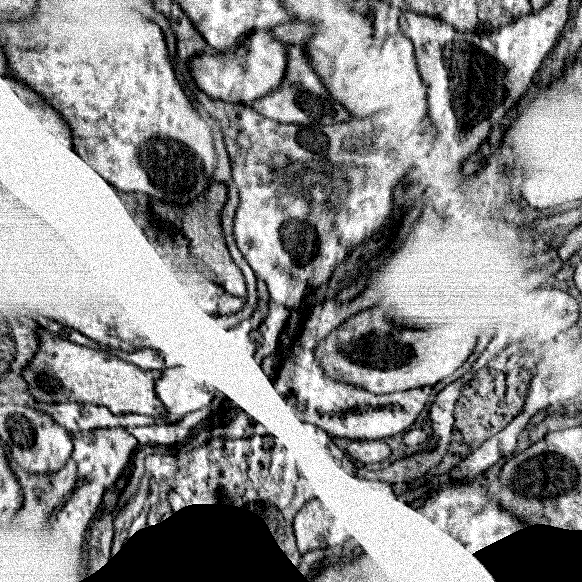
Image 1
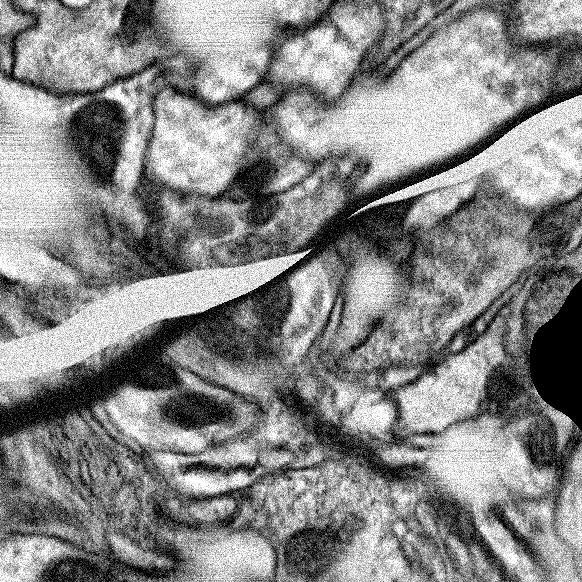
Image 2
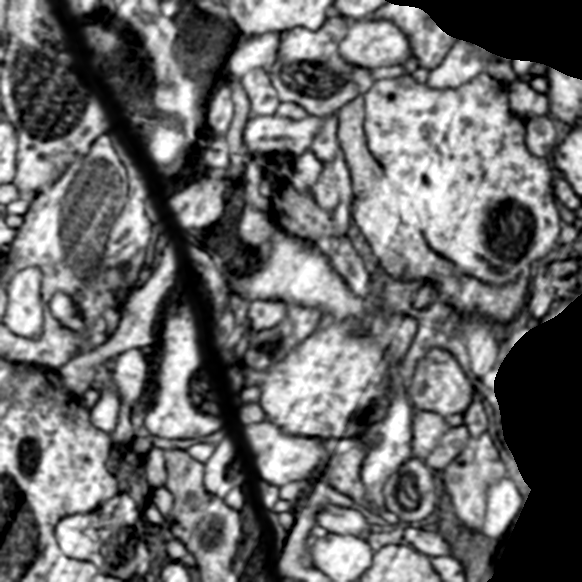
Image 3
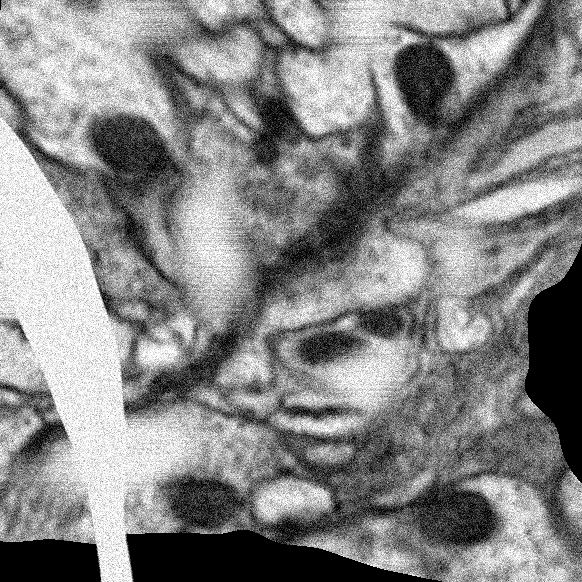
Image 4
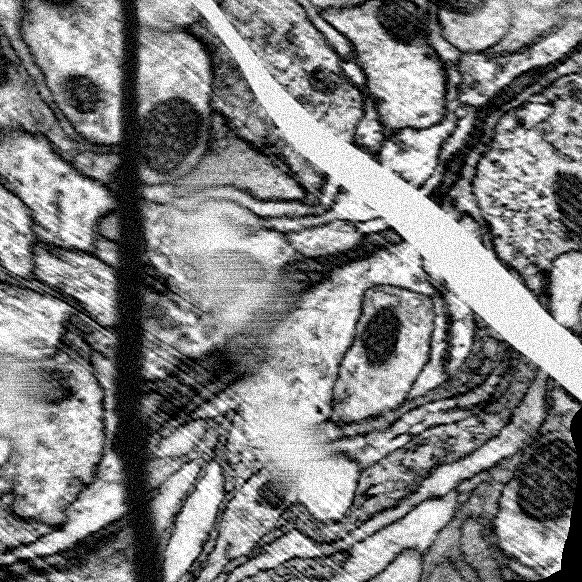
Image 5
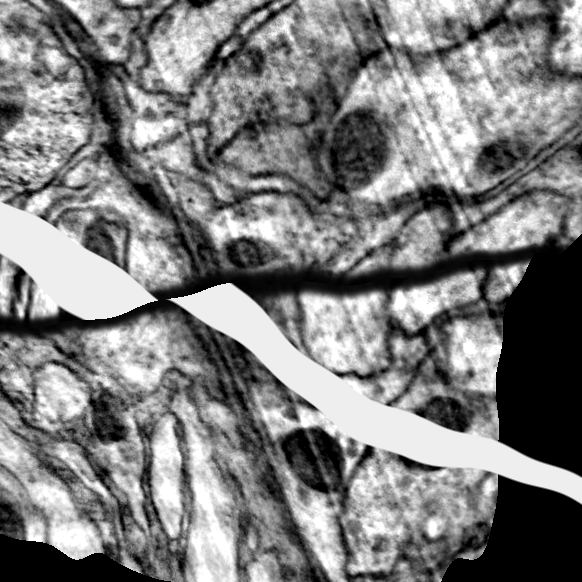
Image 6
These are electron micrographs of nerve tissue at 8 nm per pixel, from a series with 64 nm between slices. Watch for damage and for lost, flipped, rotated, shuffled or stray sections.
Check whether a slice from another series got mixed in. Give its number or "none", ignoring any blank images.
3

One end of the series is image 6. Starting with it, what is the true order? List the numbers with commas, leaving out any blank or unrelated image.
6, 5, 4, 2, 1

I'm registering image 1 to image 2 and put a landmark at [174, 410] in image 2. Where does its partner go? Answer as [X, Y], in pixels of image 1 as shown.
[389, 349]

